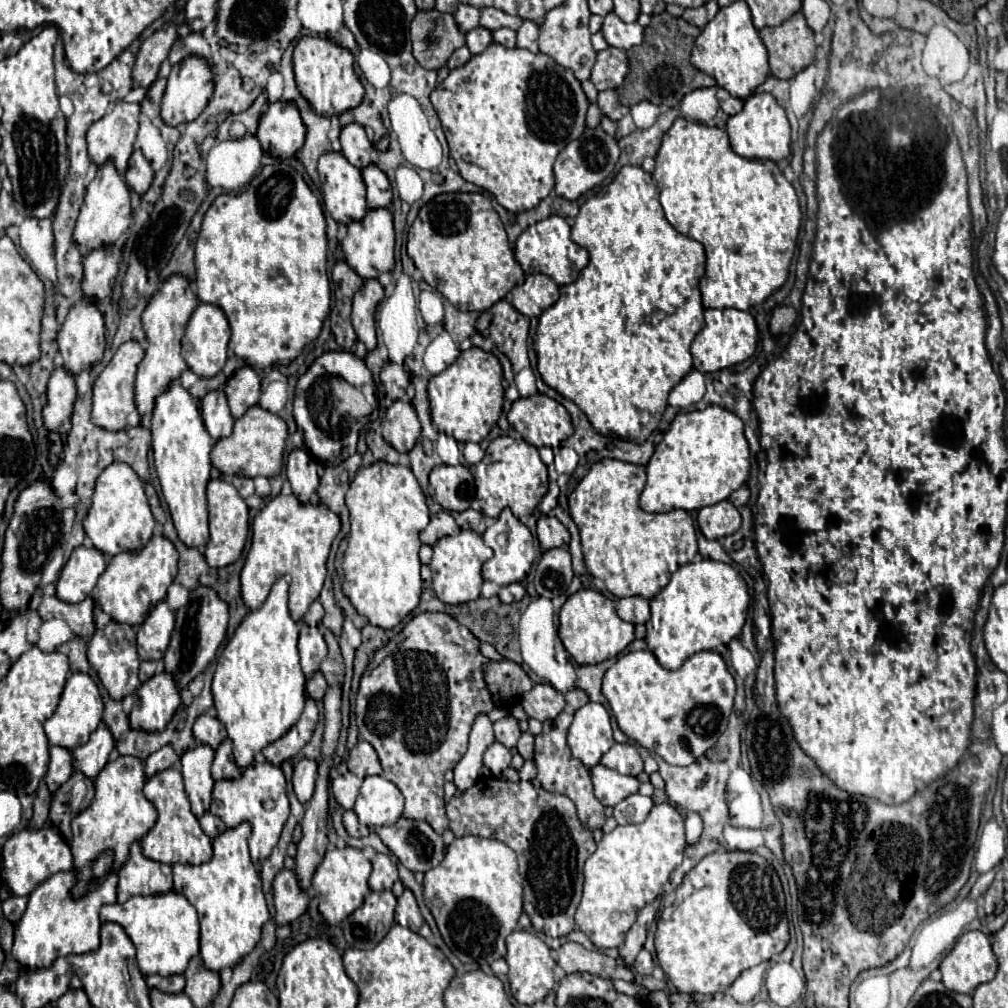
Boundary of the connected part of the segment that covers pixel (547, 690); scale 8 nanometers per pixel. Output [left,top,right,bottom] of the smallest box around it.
[521,683,565,721]

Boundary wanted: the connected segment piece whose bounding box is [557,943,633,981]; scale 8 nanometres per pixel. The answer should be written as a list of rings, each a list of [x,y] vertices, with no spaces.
[[[563,943],[557,949],[557,963],[565,969],[565,973],[587,971],[587,973],[599,975],[603,979],[633,981],[633,973],[627,967],[623,967],[615,959],[611,959],[599,951],[589,951],[579,943]]]

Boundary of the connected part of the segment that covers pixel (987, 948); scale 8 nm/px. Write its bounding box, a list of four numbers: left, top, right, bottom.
[939,931,997,993]

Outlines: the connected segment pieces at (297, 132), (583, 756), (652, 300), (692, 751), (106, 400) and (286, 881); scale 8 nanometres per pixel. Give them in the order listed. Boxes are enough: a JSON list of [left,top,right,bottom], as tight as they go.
[[257,103,305,159],[567,703,615,767],[535,165,705,443],[601,649,735,765],[91,341,143,431],[273,869,309,925]]

